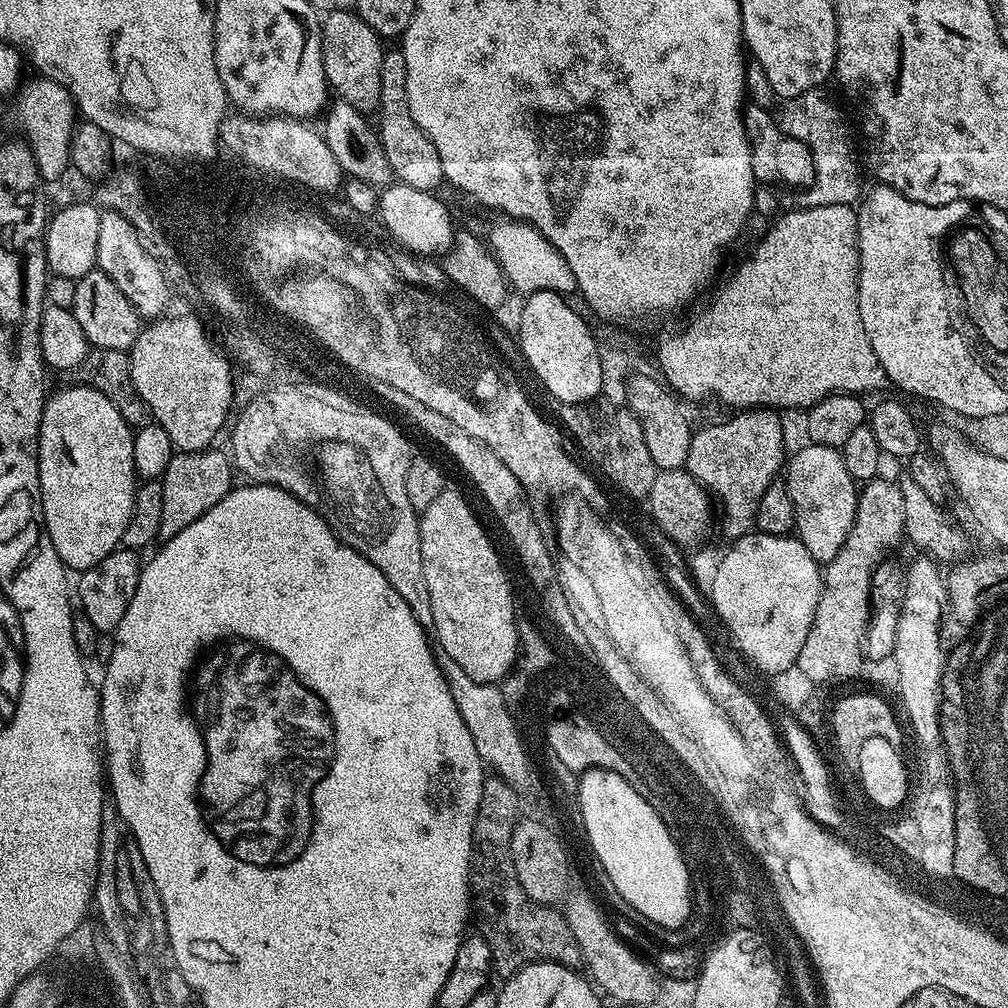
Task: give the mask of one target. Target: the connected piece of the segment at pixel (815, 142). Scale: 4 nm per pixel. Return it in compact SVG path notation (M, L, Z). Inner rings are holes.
M823 87L811 88L802 94L783 101L784 109L778 112L778 127L785 136L801 140L814 158L815 182L807 189L800 200L803 207L853 205L862 194L860 192L860 164L852 153L848 141L848 128L840 108L824 93ZM822 116L824 116L824 136L822 136Z

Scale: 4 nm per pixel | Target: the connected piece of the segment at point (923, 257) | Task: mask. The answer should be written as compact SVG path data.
M876 186L872 193L865 195L859 201L856 221L858 222L858 248L860 250L860 289L858 290L858 310L862 314L862 326L866 326L866 338L870 338L870 346L882 366L885 377L892 380L904 392L909 392L912 396L921 396L924 400L933 400L936 404L941 404L944 410L958 410L960 412L976 412L976 416L984 416L984 412L992 412L992 380L976 368L976 360L964 352L964 344L960 344L960 336L948 328L948 312L944 312L944 288L940 288L940 264L936 264L936 240L940 240L940 232L952 224L952 220L960 220L964 212L968 212L968 207L972 205L971 200L955 200L942 206L930 206L922 202L914 202L906 198L898 190Z

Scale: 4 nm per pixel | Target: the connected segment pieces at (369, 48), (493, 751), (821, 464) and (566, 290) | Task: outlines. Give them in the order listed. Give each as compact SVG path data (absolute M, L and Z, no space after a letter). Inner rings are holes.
M355 11L330 12L323 17L320 30L322 62L328 87L354 110L372 114L380 107L382 58L386 48L382 38ZM337 92L337 93L336 93Z
M441 651L436 658L436 665L440 668L440 673L444 675L444 680L448 684L450 694L458 706L458 714L466 722L466 730L470 730L470 738L474 738L474 746L478 750L480 759L484 762L491 762L499 768L500 772L513 781L523 781L526 775L524 755L520 752L520 745L514 740L515 732L512 730L511 720L504 712L503 701L490 688L472 683L468 676L461 672L456 664L452 663L450 654Z
M811 442L805 445L805 448L798 449L793 456L791 453L786 464L786 483L794 502L795 535L802 546L810 550L810 558L823 566L832 561L838 550L842 550L842 542L846 542L850 534L850 526L856 513L858 484L853 480L850 470L846 470L846 462L837 449Z
M502 218L500 220L500 222L496 222L491 226L488 236L486 235L486 242L499 262L505 279L519 293L531 294L533 292L551 291L565 296L576 291L574 274L570 273L569 264L562 258L560 252L557 251L549 240L545 239L532 225L525 224L523 221L513 220L511 218Z

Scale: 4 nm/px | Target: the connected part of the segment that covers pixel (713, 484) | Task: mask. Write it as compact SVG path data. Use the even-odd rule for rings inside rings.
M749 408L729 416L732 417L721 424L708 424L705 428L697 427L693 431L686 470L718 505L719 519L720 516L724 519L720 528L729 536L729 541L735 542L753 531L758 514L758 502L762 502L766 486L770 486L773 480L781 475L786 464L786 452L784 456L784 424L780 421L779 411L771 408Z

